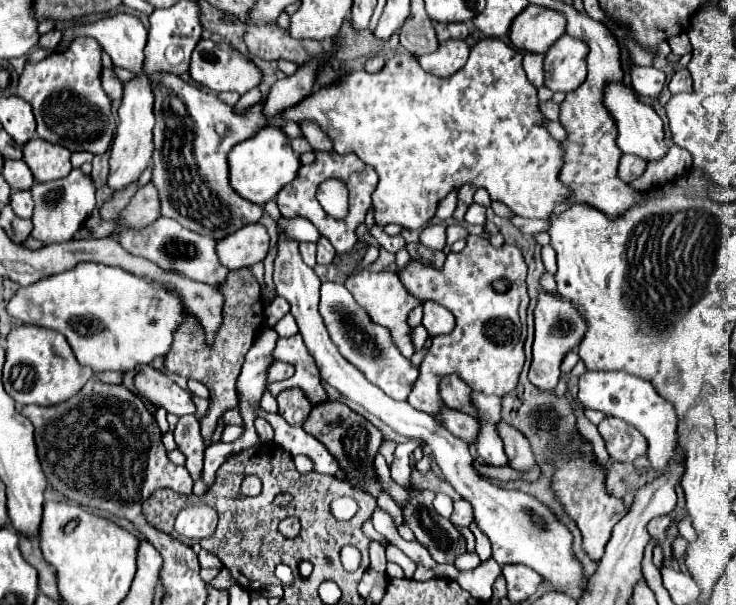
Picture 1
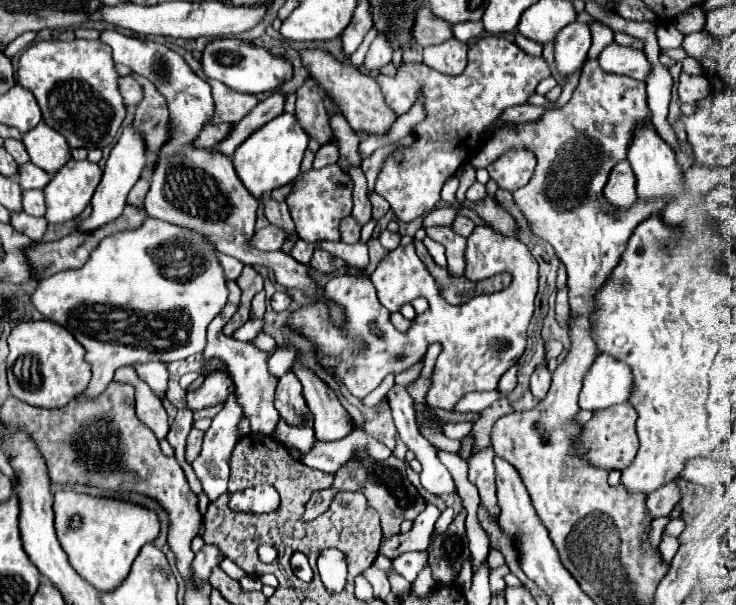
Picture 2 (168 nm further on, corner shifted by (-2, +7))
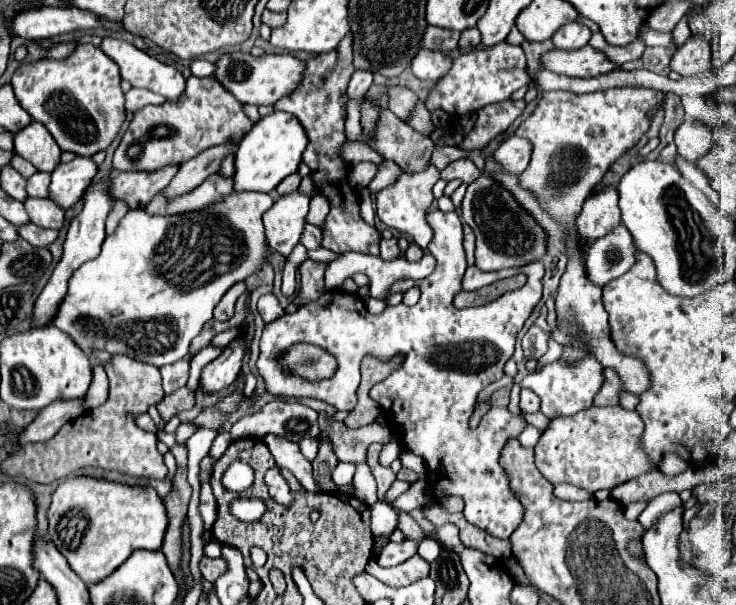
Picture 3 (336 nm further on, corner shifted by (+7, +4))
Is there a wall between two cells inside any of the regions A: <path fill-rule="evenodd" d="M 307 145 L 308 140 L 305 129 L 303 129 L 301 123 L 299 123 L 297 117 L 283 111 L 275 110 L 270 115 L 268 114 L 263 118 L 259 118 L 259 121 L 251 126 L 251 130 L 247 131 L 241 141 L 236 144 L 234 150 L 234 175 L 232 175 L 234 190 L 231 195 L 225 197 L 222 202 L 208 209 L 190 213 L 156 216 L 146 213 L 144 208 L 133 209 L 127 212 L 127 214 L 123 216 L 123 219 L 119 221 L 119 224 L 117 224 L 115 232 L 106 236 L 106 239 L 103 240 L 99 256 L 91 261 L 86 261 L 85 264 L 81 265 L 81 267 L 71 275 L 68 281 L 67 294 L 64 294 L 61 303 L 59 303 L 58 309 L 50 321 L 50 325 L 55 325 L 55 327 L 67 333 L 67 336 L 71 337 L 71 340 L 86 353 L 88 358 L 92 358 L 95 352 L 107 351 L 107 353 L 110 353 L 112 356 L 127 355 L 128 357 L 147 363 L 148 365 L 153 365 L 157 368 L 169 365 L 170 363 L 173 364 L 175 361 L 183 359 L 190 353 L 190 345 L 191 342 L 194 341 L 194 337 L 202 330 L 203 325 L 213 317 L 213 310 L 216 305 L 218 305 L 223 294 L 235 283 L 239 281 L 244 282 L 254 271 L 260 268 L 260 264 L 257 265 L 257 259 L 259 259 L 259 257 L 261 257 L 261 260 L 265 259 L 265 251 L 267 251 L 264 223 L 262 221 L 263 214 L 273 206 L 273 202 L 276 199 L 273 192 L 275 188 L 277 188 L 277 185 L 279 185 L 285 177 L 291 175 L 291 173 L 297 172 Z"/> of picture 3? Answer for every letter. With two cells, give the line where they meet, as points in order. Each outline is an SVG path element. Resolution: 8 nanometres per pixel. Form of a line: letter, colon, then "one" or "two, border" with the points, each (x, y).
A: two, border (234, 190), (268, 192), (272, 194)

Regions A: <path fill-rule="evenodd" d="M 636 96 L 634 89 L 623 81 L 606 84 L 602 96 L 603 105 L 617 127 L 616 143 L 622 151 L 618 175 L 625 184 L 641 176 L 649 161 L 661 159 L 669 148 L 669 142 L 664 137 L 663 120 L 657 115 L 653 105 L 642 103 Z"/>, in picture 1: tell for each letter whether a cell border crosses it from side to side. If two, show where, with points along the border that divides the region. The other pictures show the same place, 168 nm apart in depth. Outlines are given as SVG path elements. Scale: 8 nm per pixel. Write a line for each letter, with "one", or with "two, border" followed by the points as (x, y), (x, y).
A: two, border (622, 154), (636, 154), (647, 163)

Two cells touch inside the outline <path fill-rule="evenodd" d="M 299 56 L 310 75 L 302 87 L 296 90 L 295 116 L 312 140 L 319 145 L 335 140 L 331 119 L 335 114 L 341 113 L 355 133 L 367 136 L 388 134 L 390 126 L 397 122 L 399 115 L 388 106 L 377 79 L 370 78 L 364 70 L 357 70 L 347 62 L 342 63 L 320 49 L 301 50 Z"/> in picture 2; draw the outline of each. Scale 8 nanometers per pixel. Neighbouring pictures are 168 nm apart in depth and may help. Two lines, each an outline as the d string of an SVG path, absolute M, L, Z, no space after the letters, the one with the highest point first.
M320 49L301 50L299 56L302 58L310 76L318 80L328 96L332 97L332 101L340 107L342 115L346 118L352 130L355 130L355 133L363 133L367 136L388 134L390 126L397 122L399 115L396 115L392 107L388 106L377 79L370 78L364 70L357 70L347 62L342 63L339 59Z
M309 75L295 94L295 116L309 137L319 145L335 140L331 119L341 114L341 110L318 80Z

